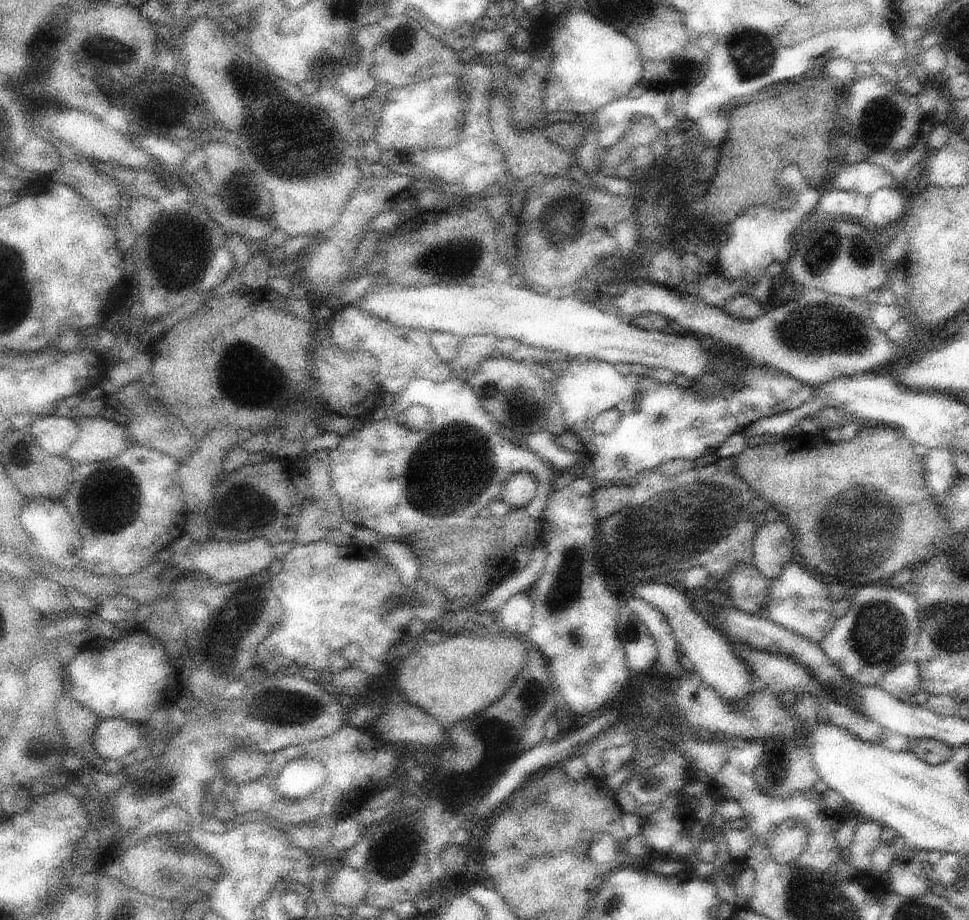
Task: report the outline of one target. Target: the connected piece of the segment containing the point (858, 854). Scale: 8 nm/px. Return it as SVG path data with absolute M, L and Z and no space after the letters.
M865 819L857 826L851 845L845 853L859 871L867 872L872 868L872 855L880 844L884 829L879 822Z

